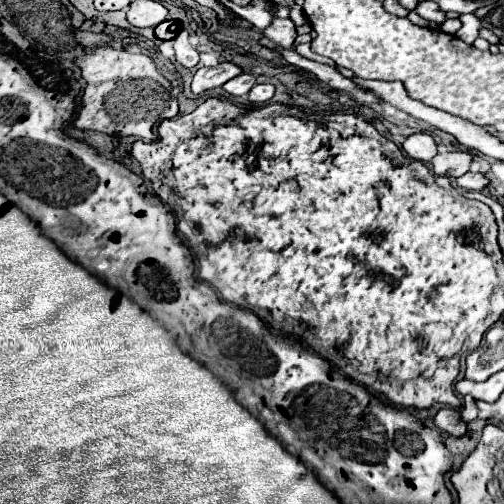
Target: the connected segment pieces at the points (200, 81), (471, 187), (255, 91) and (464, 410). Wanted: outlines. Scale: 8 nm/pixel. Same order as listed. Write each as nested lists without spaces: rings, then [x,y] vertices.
[[[220,63],[218,67],[202,67],[198,69],[198,73],[194,75],[194,81],[192,81],[192,93],[200,95],[204,91],[210,91],[210,89],[216,89],[216,87],[222,87],[226,81],[234,79],[236,75],[240,75],[242,69],[234,63]]]
[[[466,173],[466,175],[458,177],[456,183],[458,183],[458,187],[468,189],[468,191],[482,191],[488,185],[488,179],[482,173]]]
[[[254,85],[248,99],[252,103],[268,103],[274,97],[274,85]]]
[[[466,395],[466,397],[464,397],[464,403],[462,403],[462,407],[460,407],[460,417],[468,423],[468,421],[476,419],[476,415],[478,415],[476,403],[474,403],[474,399],[472,399],[470,395]]]

